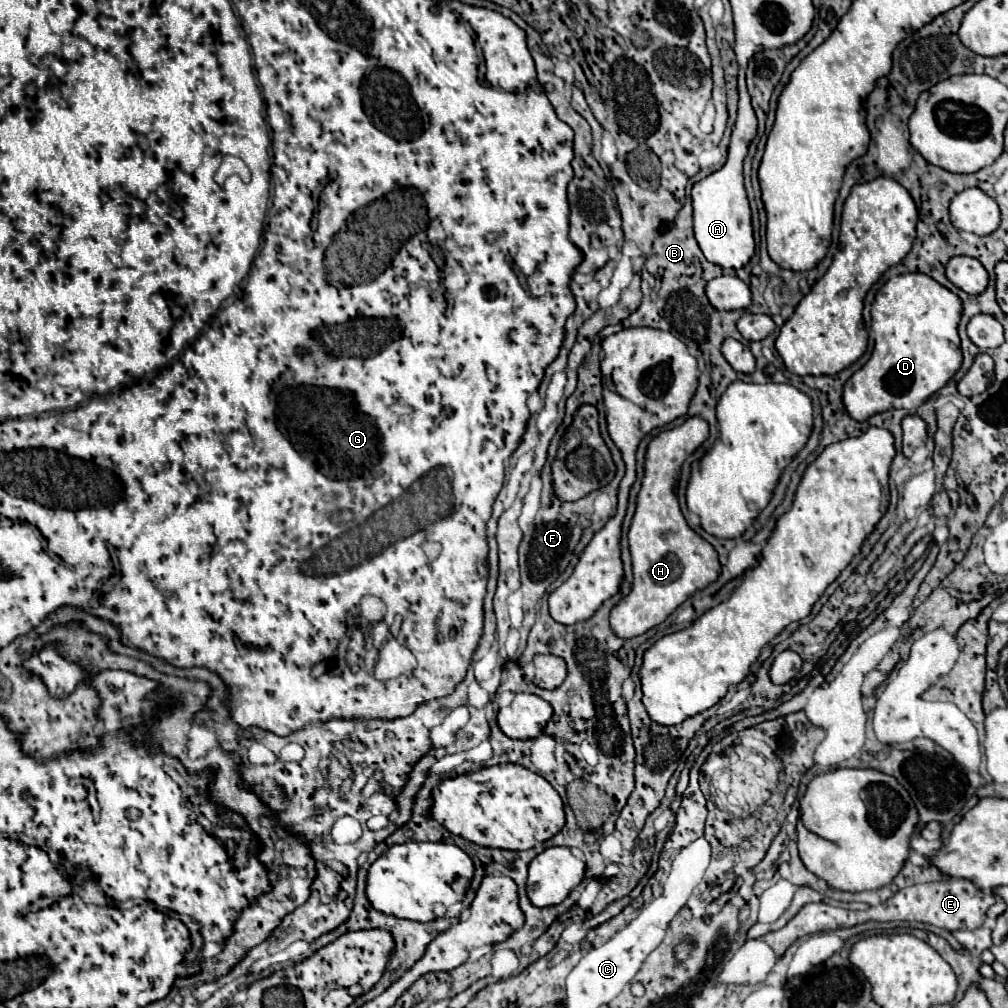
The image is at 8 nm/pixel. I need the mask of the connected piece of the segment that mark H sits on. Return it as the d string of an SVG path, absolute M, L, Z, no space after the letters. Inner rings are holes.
M690 417L682 425L658 433L646 449L642 489L638 493L636 513L628 531L634 573L632 591L610 611L610 627L620 639L638 637L660 625L694 591L716 581L720 573L718 553L688 527L674 493L674 469L682 467L684 459L702 441L706 441L706 437L708 423L702 417Z

